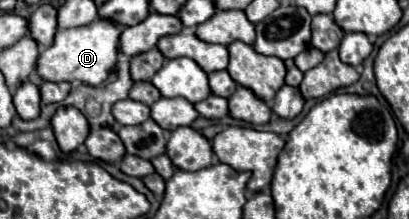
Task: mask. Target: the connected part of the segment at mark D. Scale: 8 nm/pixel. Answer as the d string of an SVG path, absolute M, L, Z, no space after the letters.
M95 19L85 27L73 27L65 31L57 31L55 43L41 51L37 61L37 73L45 81L81 81L87 85L101 85L109 73L113 71L119 57L119 35L121 27L111 19Z

